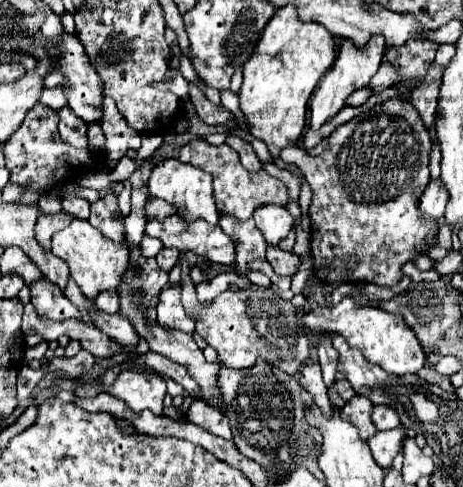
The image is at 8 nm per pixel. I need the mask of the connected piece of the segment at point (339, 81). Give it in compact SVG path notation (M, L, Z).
M371 37L371 41L365 45L365 49L355 49L355 45L351 45L351 41L341 41L339 55L337 55L335 63L323 75L323 79L319 81L317 89L311 95L311 103L309 103L309 127L313 131L319 131L331 117L335 117L345 107L345 101L347 101L347 97L353 91L369 85L371 77L379 69L383 53L385 53L383 37Z

